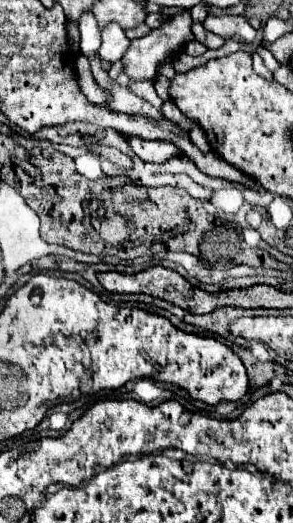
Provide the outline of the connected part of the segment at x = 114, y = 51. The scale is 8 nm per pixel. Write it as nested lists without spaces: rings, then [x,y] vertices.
[[[110,23],[102,29],[102,47],[98,51],[102,61],[114,63],[124,55],[124,49],[128,49],[130,39],[126,37],[124,29],[118,27],[116,23]]]

